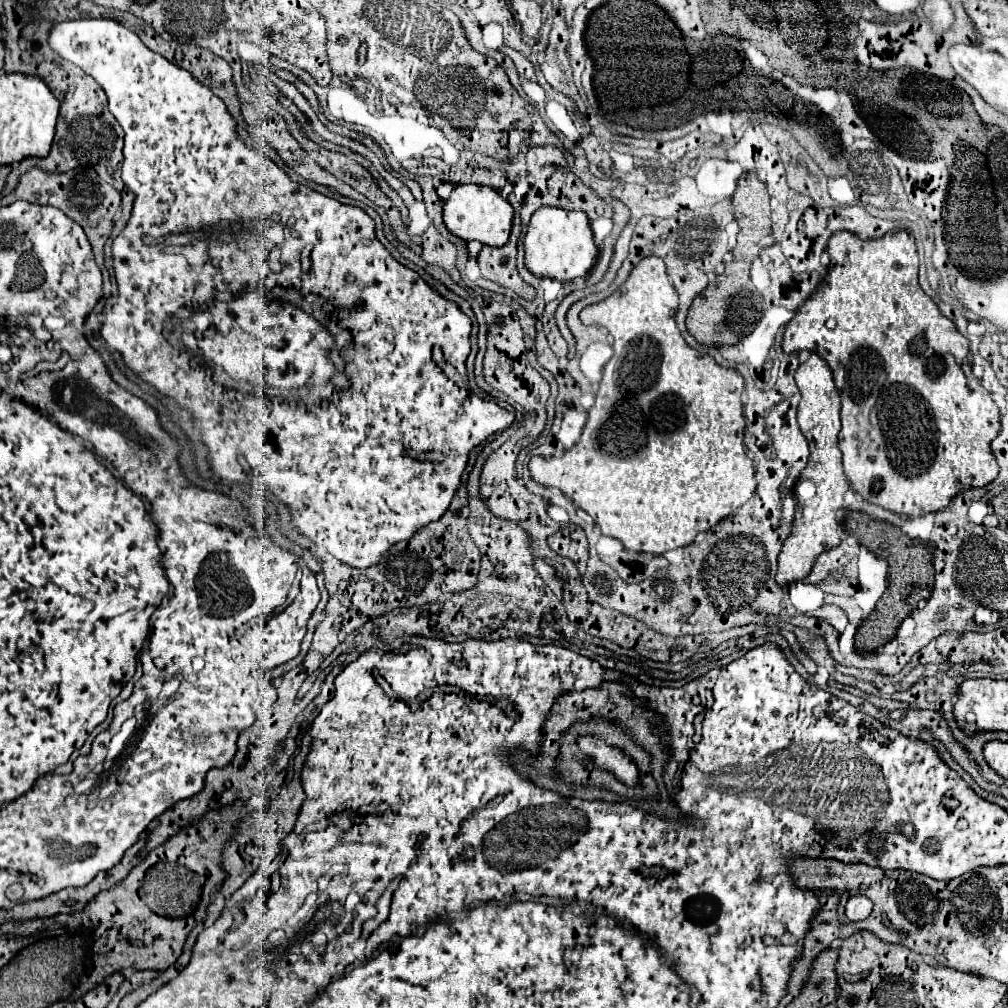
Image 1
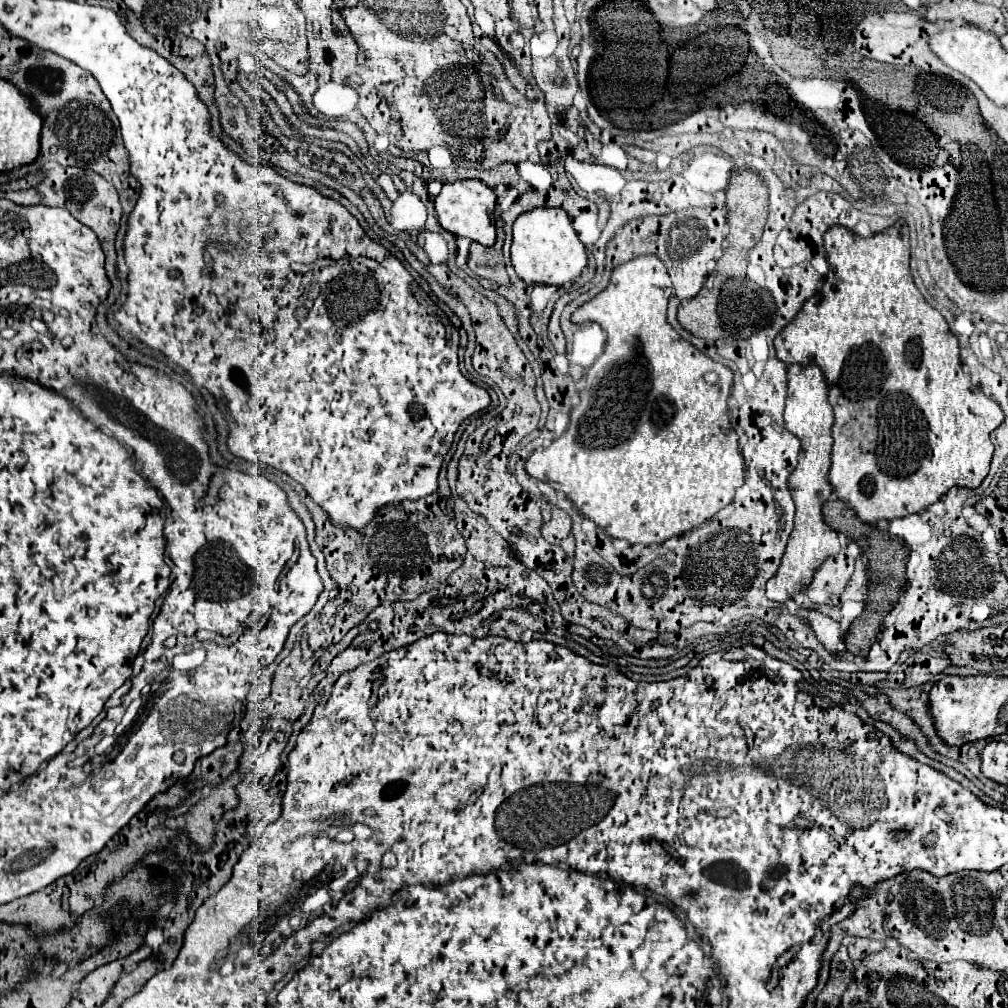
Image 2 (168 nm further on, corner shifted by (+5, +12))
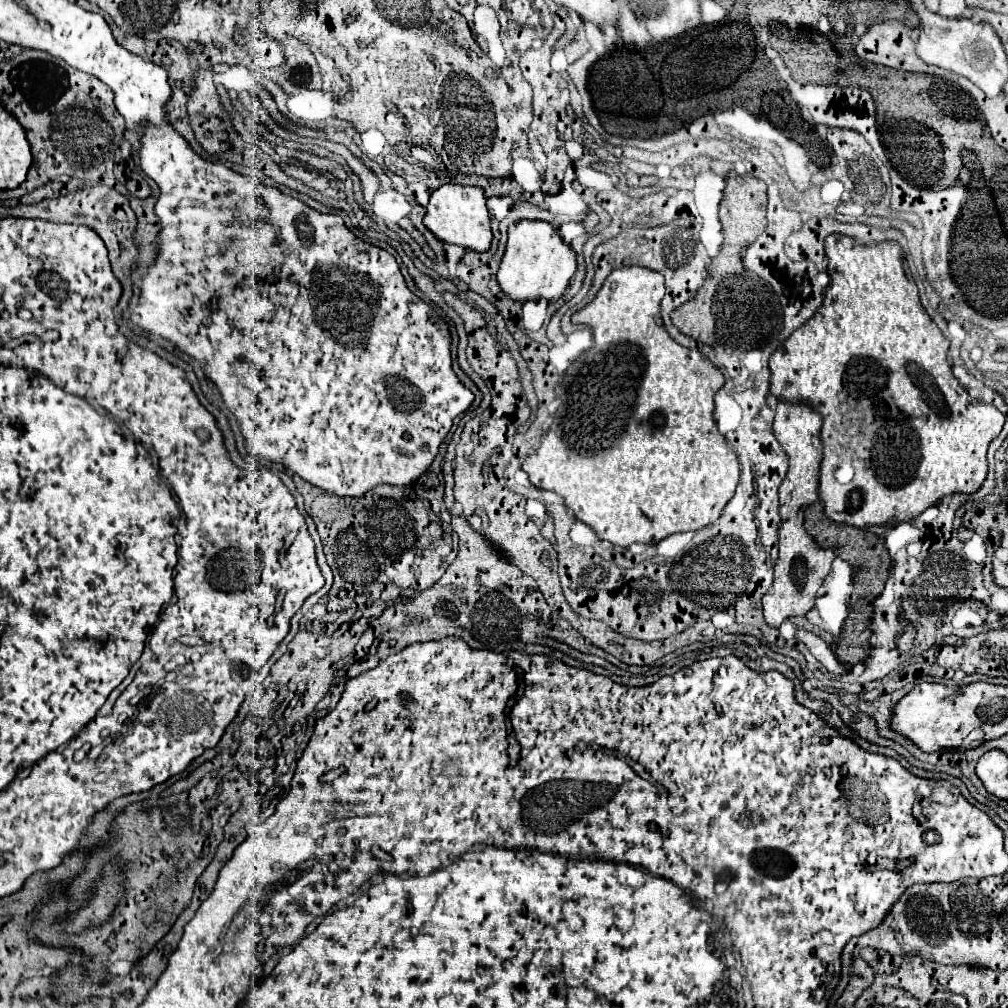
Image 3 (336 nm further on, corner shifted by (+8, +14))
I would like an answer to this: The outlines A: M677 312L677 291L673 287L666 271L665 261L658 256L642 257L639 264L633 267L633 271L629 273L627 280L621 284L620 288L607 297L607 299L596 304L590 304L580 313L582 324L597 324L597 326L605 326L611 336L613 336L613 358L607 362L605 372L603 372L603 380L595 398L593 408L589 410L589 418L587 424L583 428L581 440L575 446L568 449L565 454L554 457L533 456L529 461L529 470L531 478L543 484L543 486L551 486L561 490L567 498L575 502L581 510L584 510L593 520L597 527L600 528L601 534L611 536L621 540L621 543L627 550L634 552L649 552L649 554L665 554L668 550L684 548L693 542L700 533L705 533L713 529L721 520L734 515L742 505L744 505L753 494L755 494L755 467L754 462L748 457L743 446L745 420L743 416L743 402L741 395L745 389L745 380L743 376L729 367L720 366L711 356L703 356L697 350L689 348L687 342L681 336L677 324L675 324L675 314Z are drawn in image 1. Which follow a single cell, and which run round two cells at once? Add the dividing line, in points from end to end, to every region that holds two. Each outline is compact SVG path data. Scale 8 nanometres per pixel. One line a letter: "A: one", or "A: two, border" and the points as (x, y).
A: one

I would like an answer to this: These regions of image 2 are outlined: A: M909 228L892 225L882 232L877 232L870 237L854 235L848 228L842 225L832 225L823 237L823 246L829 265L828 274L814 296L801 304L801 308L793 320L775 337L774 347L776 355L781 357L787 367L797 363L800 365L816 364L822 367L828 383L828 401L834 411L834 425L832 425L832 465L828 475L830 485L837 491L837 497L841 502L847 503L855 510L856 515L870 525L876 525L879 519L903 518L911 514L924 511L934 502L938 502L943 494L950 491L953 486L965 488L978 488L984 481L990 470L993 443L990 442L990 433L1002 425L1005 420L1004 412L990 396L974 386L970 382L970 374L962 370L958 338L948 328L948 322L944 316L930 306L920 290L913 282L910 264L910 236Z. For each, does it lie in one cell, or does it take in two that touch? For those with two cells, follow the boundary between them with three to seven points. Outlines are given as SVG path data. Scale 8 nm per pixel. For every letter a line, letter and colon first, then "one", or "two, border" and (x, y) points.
A: one

